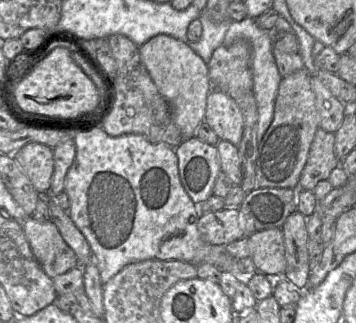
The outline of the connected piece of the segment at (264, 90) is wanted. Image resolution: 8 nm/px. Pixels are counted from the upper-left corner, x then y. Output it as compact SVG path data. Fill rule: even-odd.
M247 17L239 22L231 22L222 45L229 46L238 39L247 40L251 44L253 50L251 74L258 111L257 143L259 145L264 133L273 120L275 99L277 96L279 84L282 80L273 55L273 31L267 31L260 28L254 18Z

